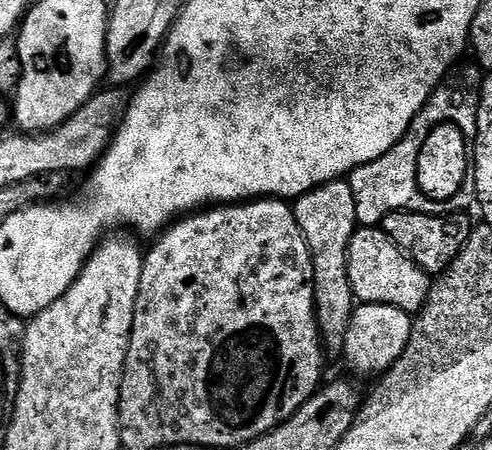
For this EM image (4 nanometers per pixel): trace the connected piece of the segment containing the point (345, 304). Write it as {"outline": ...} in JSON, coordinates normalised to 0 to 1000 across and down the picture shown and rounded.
{"outline":[[[707,400],[667,402],[663,411],[650,411],[644,420],[634,420],[630,429],[620,429],[602,440],[596,456],[596,476],[616,513],[616,531],[628,551],[628,564],[636,578],[636,671],[644,693],[644,724],[652,738],[652,762],[663,787],[699,787],[705,762],[705,736],[713,727],[717,689],[722,684],[722,662],[713,620],[705,602],[705,567],[709,564],[709,542],[720,518],[730,502],[722,478],[722,433],[713,433],[713,416]]]}

